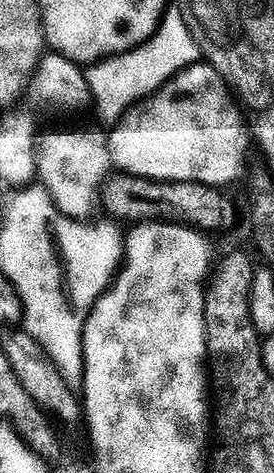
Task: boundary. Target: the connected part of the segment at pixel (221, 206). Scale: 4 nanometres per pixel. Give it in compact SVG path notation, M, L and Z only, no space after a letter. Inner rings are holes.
M117 175L110 180L109 192L104 196L104 204L111 205L113 216L119 219L129 219L131 223L139 223L152 216L149 214L154 211L155 205L159 204L174 205L176 210L189 206L195 217L195 225L203 231L206 231L205 229L227 229L230 227L230 221L233 217L233 207L220 188L193 181L174 184L172 182L151 181L145 177Z

